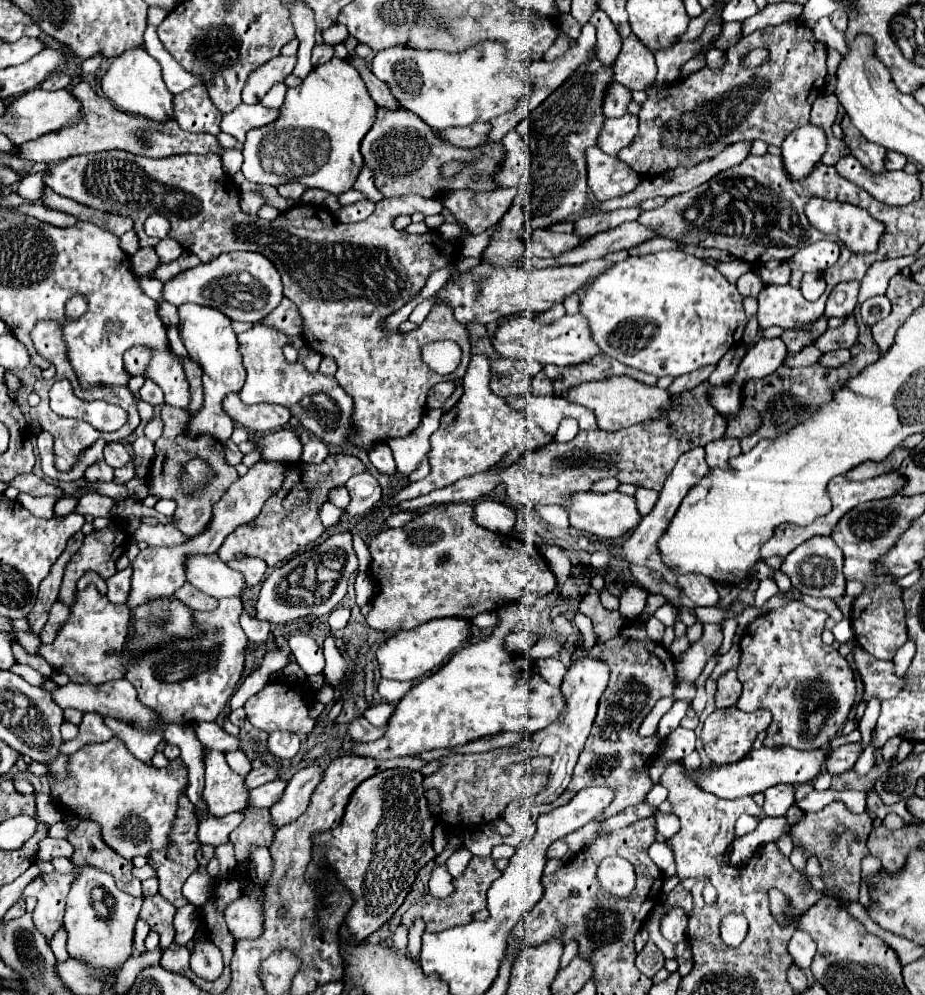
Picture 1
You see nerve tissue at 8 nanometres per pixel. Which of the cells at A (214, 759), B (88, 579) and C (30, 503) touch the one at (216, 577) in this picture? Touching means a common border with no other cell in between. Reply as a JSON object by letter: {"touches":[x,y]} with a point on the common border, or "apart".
{"A":"apart","B":"apart","C":"apart"}

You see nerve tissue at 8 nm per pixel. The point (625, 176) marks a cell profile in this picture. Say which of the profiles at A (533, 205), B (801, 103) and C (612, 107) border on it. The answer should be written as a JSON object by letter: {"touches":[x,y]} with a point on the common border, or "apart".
{"A":{"touches":[585,165]},"B":{"touches":[629,166]},"C":"apart"}

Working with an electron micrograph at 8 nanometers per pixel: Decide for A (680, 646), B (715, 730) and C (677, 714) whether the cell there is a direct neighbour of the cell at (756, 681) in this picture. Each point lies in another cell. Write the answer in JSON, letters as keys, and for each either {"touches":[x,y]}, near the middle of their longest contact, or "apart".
{"A":"apart","B":{"touches":[758,709]},"C":"apart"}

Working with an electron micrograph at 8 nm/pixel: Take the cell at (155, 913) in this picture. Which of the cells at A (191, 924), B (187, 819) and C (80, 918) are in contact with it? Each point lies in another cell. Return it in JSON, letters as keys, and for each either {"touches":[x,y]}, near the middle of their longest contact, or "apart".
{"A":{"touches":[173,925]},"B":{"touches":[167,900]},"C":{"touches":[141,906]}}

